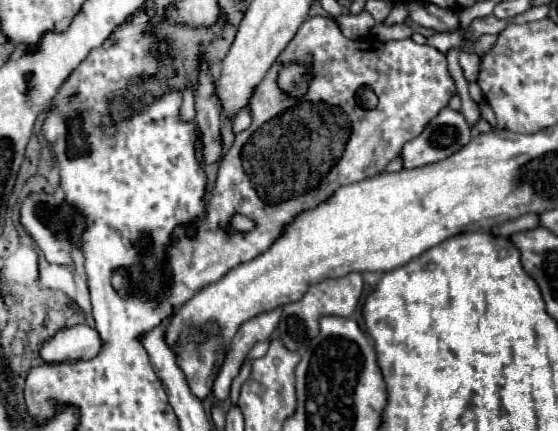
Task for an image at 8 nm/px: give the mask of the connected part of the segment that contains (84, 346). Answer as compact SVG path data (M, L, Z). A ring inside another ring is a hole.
M74 325L62 331L56 331L54 337L40 345L40 359L44 363L64 363L64 361L78 361L90 359L98 355L100 349L96 329L88 325Z

